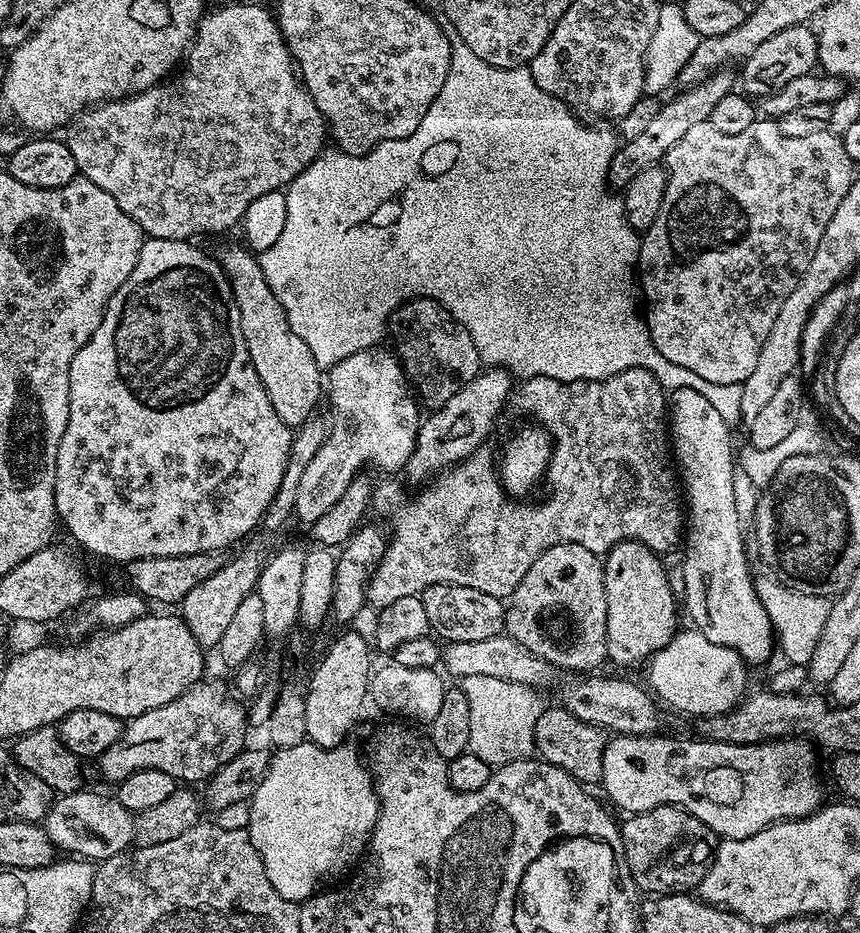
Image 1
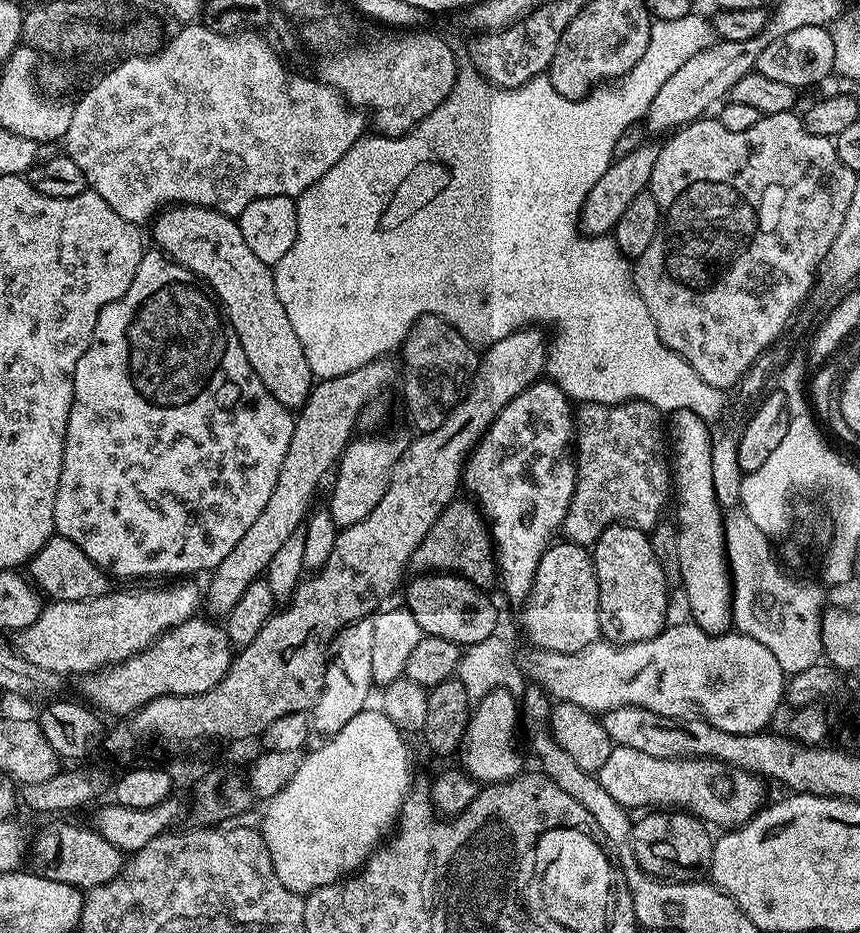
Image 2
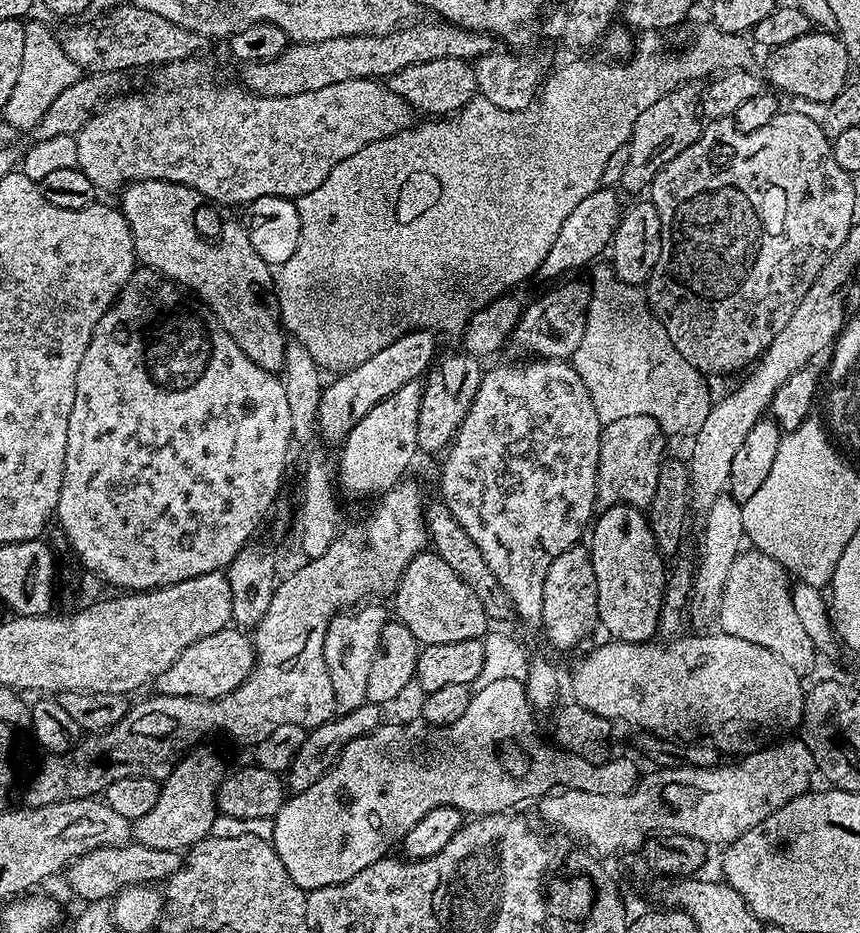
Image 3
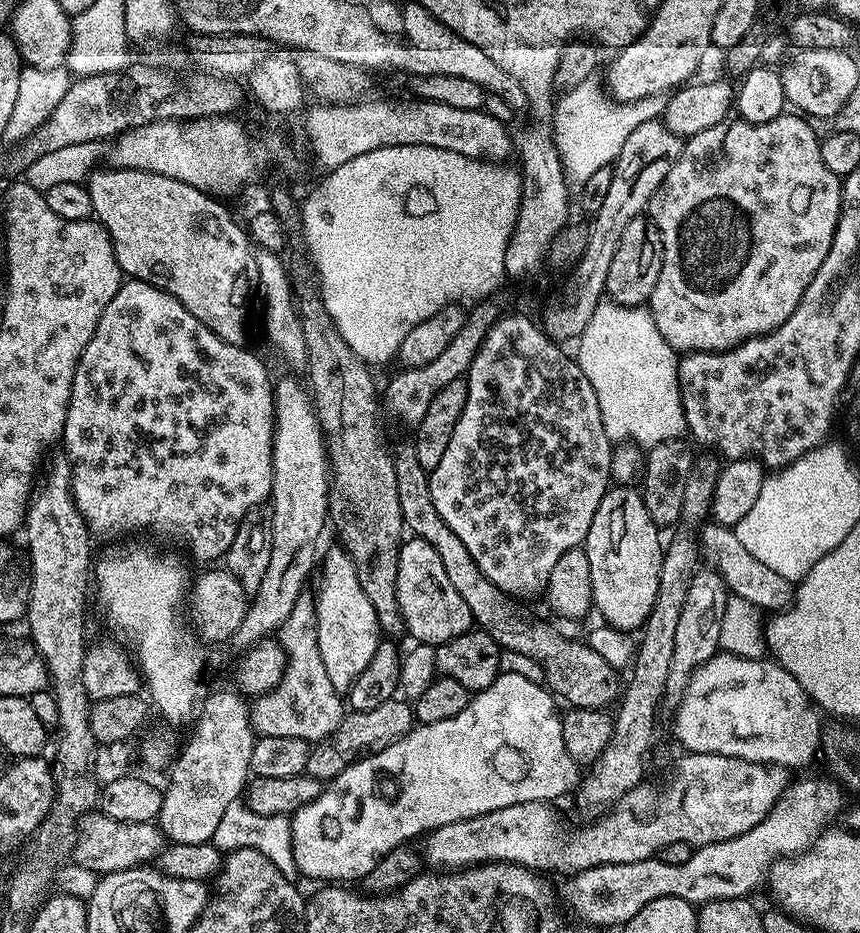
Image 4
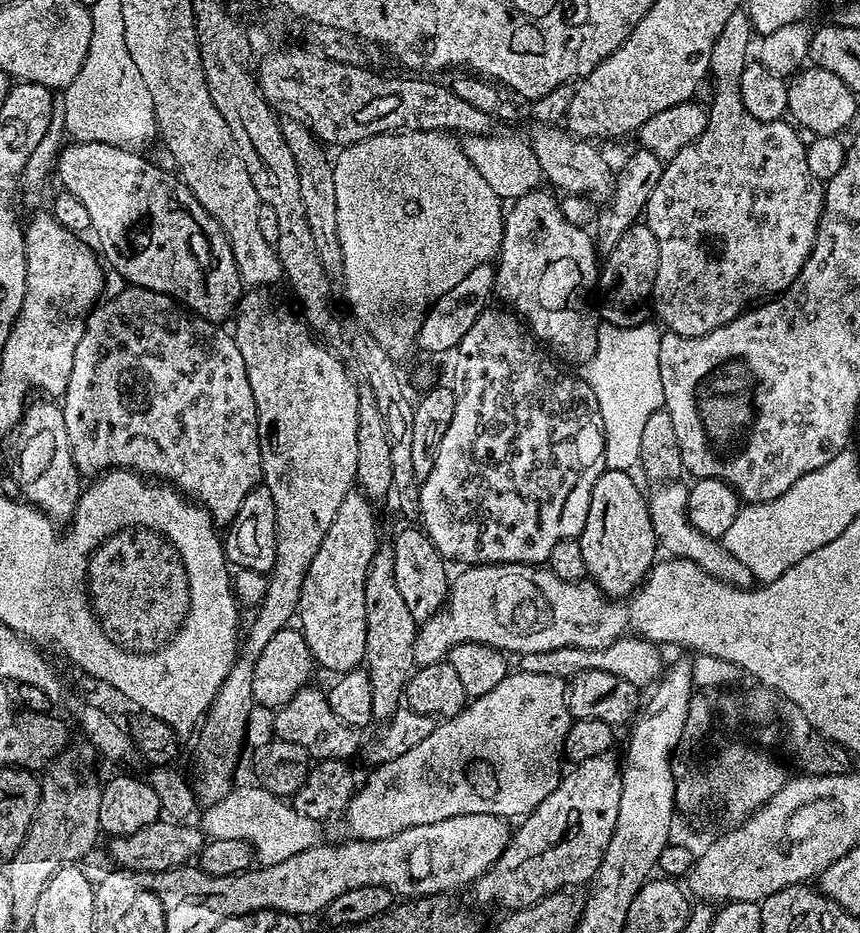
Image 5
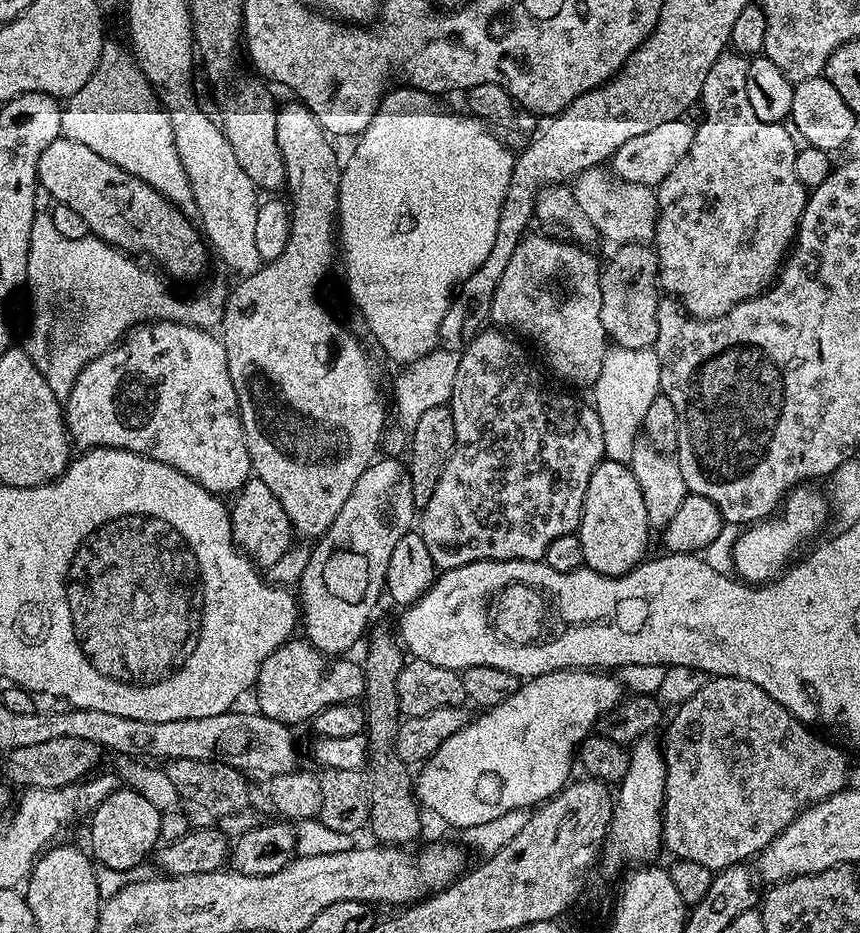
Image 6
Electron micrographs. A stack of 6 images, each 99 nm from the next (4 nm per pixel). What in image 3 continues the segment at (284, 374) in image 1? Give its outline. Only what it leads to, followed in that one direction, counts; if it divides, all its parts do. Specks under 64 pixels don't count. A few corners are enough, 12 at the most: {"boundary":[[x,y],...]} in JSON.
{"boundary":[[181,184],[123,189],[137,261],[203,301],[271,374],[274,272],[239,219]]}

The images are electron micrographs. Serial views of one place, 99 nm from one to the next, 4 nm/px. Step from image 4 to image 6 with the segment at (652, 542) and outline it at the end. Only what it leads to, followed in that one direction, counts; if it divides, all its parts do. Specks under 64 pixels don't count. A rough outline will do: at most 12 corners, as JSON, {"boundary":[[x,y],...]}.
{"boundary":[[631,467],[590,474],[578,529],[584,564],[624,576],[650,525]]}

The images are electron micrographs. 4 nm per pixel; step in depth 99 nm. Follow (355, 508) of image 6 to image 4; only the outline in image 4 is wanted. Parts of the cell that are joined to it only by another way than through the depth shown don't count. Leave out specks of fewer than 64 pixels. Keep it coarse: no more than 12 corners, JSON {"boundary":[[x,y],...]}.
{"boundary":[[343,547],[323,553],[318,650],[347,693],[380,645],[380,623]]}

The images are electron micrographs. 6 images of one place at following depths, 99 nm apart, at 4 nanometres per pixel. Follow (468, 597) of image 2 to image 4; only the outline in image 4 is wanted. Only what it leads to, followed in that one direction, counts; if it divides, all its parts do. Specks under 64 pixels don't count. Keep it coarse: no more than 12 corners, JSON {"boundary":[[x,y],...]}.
{"boundary":[[430,542],[398,554],[407,635],[445,644],[469,631],[470,606]]}

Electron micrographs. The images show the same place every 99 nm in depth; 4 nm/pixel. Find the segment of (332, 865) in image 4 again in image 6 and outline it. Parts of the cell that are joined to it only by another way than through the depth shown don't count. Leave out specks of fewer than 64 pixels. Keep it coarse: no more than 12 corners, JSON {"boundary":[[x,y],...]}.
{"boundary":[[600,670],[525,679],[414,776],[456,830],[535,809],[569,783]]}

